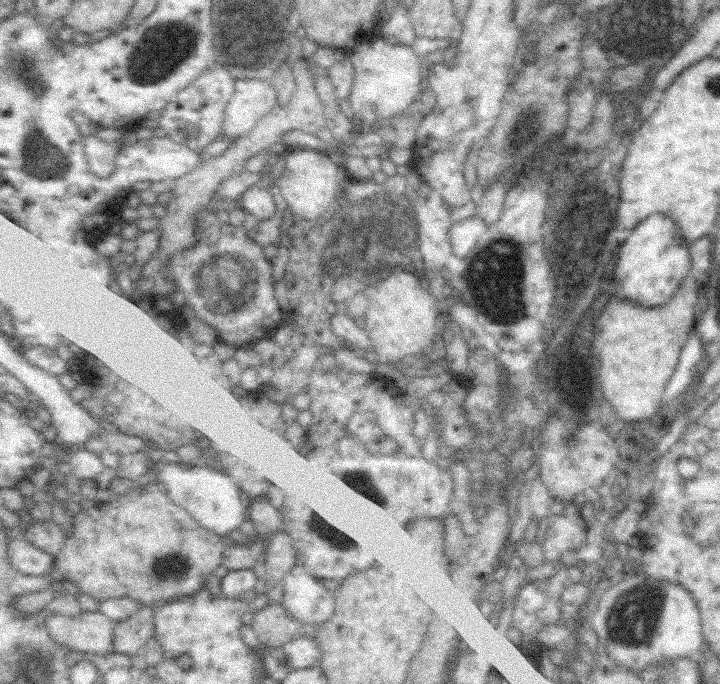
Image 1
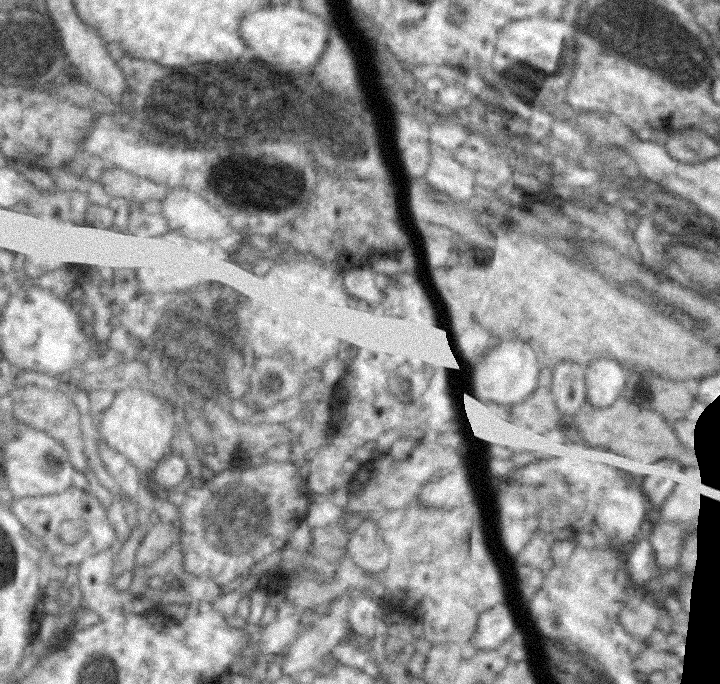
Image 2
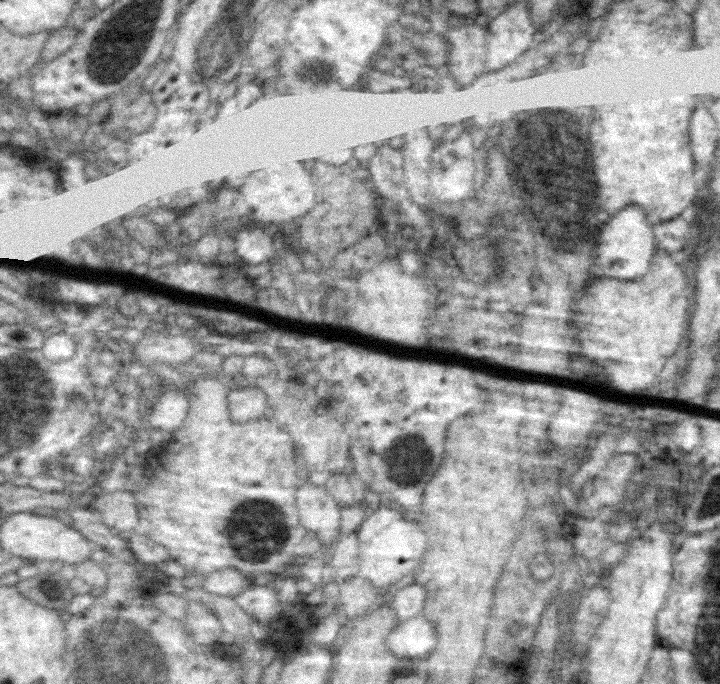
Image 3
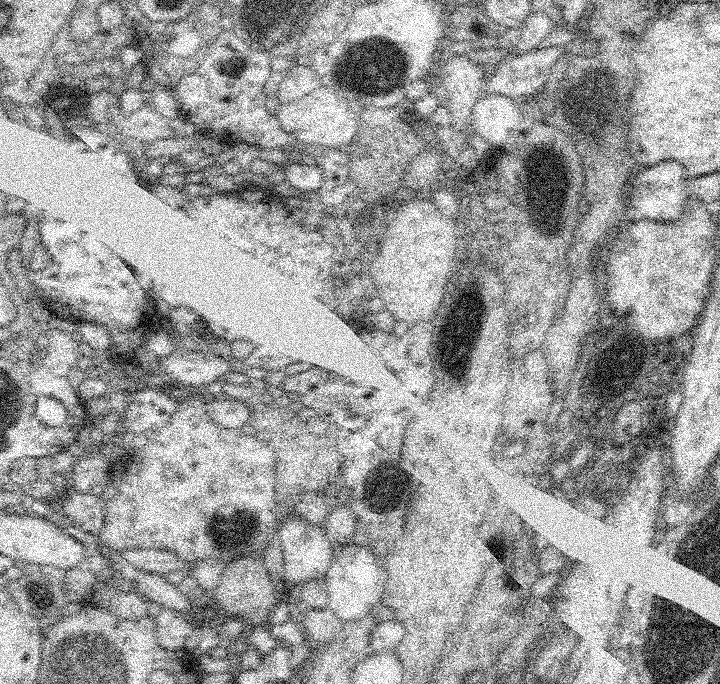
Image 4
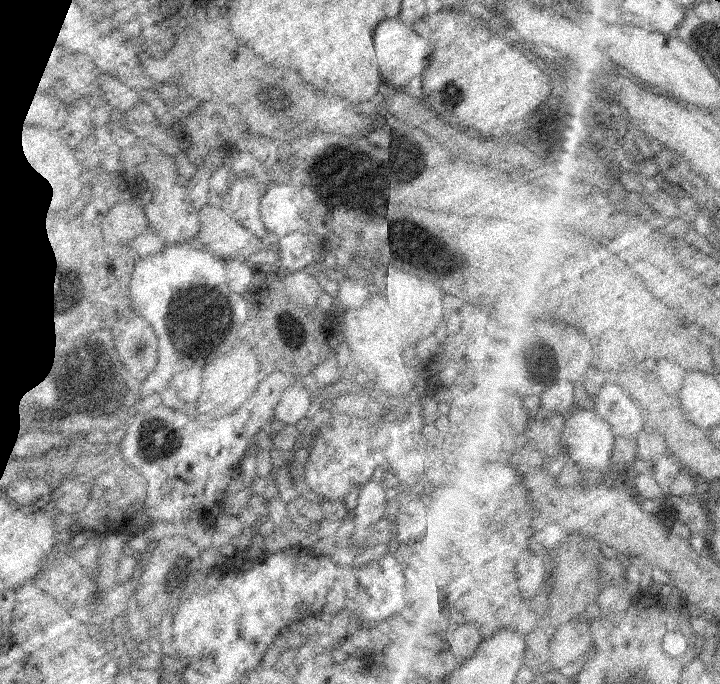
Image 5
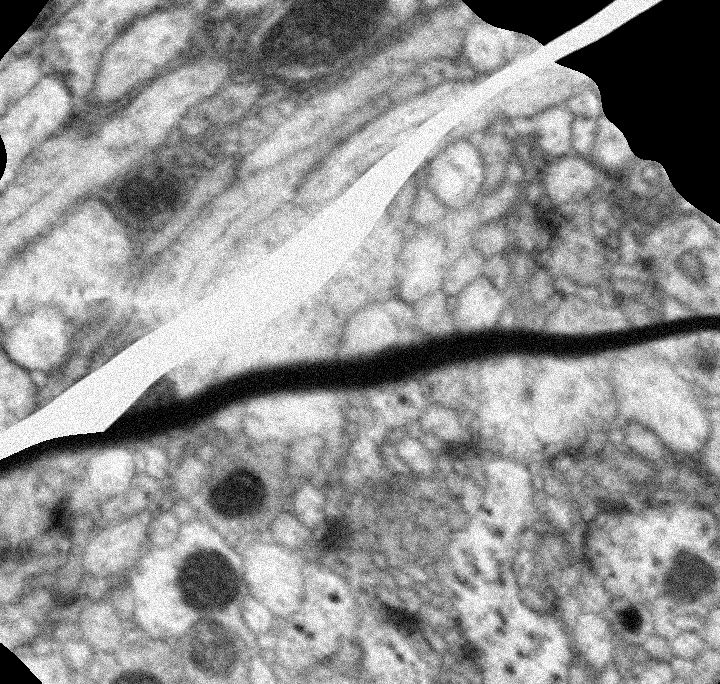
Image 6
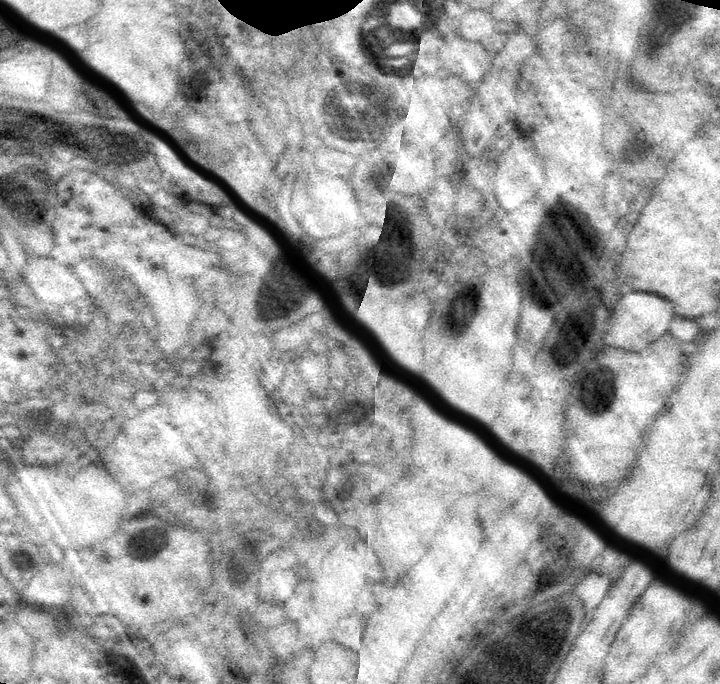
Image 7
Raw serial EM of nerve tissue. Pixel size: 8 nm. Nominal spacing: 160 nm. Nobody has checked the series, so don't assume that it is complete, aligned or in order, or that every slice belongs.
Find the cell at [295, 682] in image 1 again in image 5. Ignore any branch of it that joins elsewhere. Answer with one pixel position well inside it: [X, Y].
[705, 401]

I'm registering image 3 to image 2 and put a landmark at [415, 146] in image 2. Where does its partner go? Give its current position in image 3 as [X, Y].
[626, 411]

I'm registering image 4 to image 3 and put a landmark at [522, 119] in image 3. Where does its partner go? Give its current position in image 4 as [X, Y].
[565, 77]

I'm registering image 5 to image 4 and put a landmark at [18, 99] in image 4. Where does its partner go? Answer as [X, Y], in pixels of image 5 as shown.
[94, 683]

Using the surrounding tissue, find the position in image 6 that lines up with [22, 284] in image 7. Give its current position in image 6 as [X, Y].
[605, 627]

